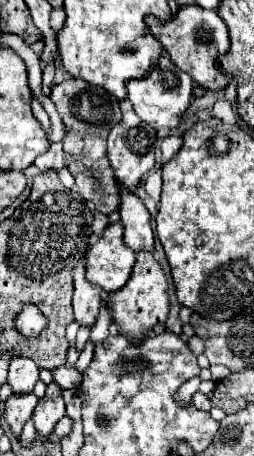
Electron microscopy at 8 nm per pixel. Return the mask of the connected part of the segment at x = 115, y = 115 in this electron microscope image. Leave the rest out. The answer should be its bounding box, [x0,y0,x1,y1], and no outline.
[51,78,121,214]

